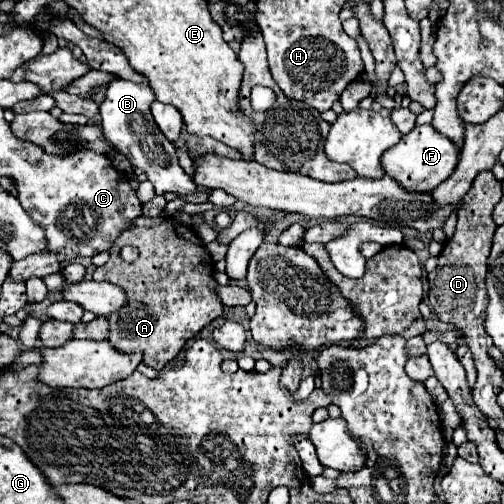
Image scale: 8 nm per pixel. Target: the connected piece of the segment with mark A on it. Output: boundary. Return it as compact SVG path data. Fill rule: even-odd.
M168 216L162 222L146 228L134 226L124 230L110 248L110 260L94 270L94 280L120 284L126 288L128 304L122 312L108 316L110 336L108 340L126 350L142 350L144 362L156 370L162 370L204 326L222 316L224 304L216 294L218 282L214 280L214 260L206 250L200 236L186 224ZM132 244L140 250L136 262L120 260L122 246Z

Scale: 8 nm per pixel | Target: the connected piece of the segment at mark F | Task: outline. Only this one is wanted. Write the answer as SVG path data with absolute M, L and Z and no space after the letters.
M432 124L416 126L412 132L400 138L394 148L388 148L382 156L382 166L388 176L398 180L402 186L410 188L412 192L428 192L442 184L456 168L460 160L460 146L452 142L448 136L434 130Z

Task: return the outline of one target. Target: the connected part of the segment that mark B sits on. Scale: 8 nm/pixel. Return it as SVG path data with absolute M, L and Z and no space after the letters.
M114 80L114 84L108 86L106 98L100 104L100 116L102 116L102 134L110 144L122 152L132 166L140 168L146 178L154 184L156 194L166 194L174 192L180 196L186 196L196 190L196 184L186 176L182 166L178 164L176 148L174 144L162 134L162 130L156 126L152 114L150 114L150 104L156 100L154 92L150 86L144 84L134 84L128 80Z

